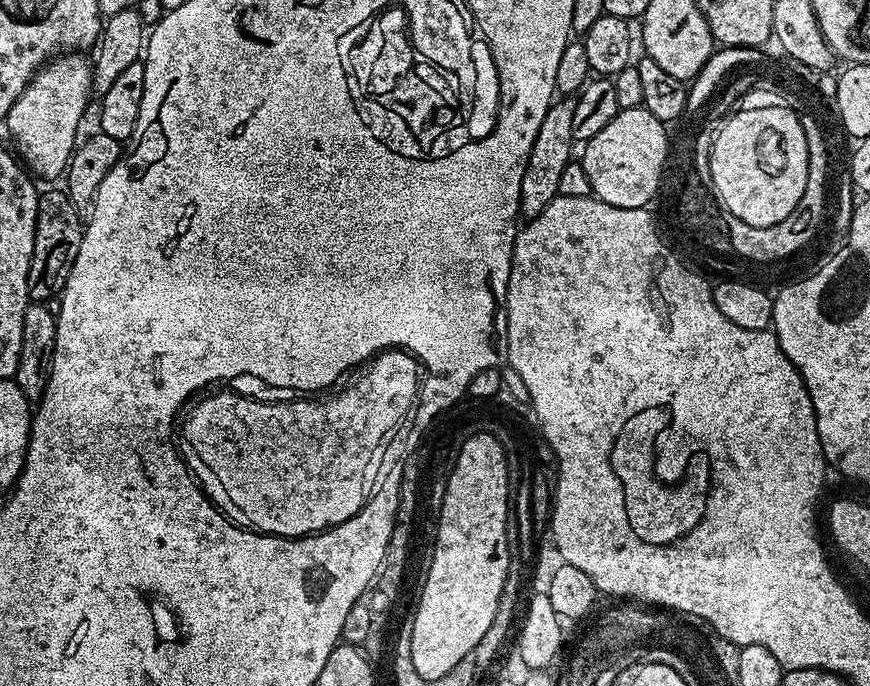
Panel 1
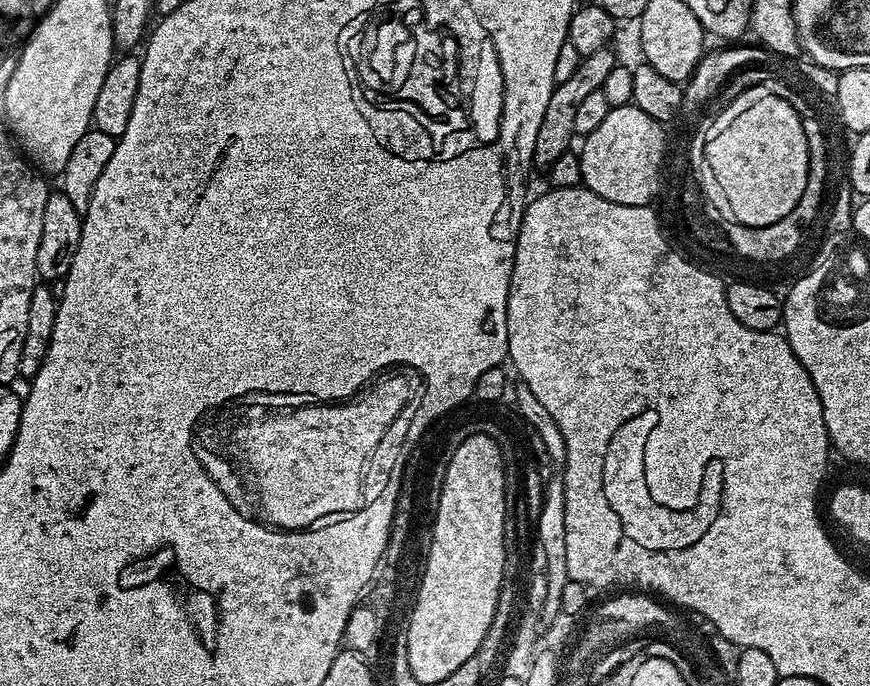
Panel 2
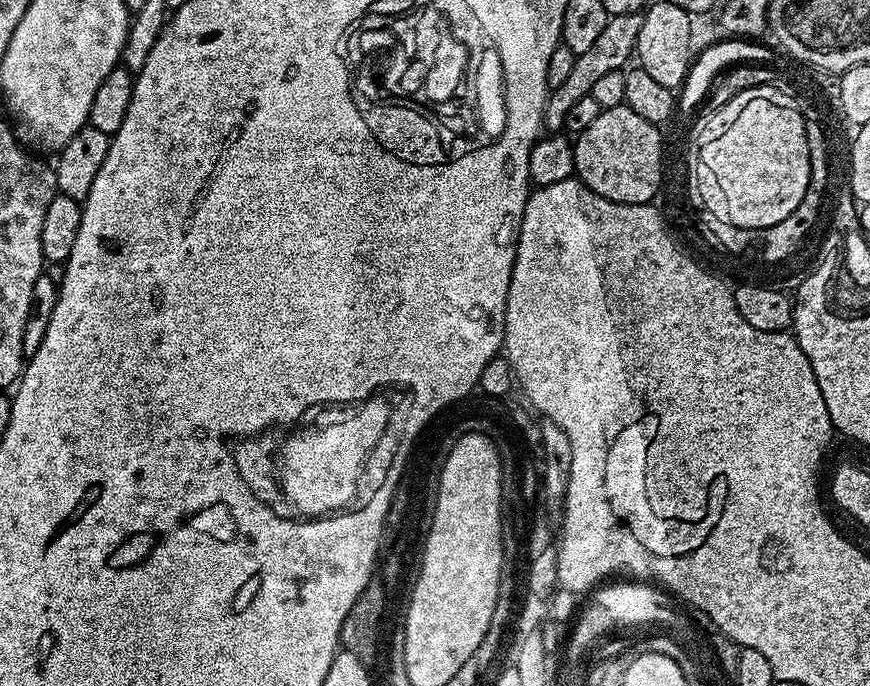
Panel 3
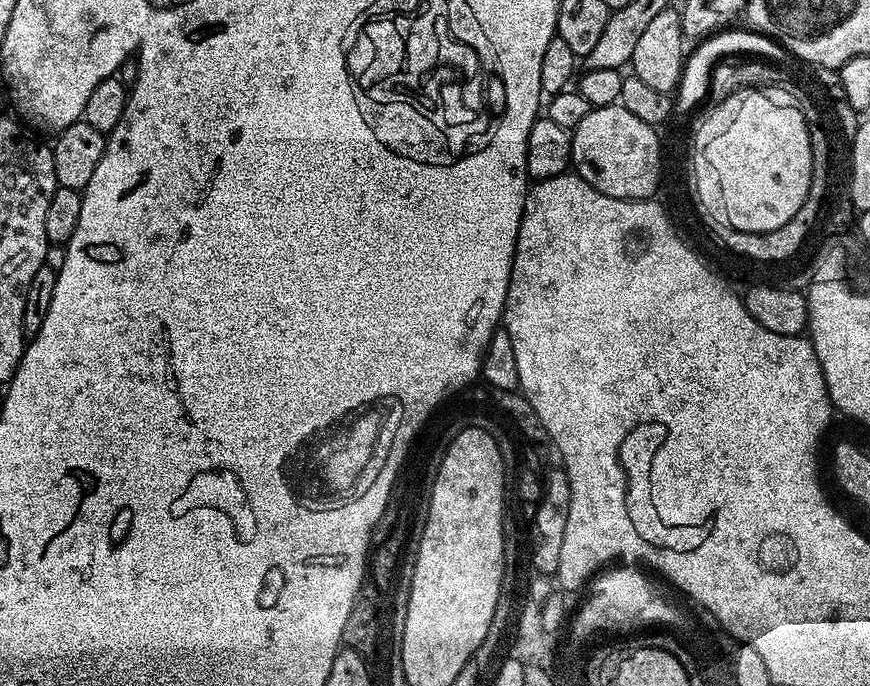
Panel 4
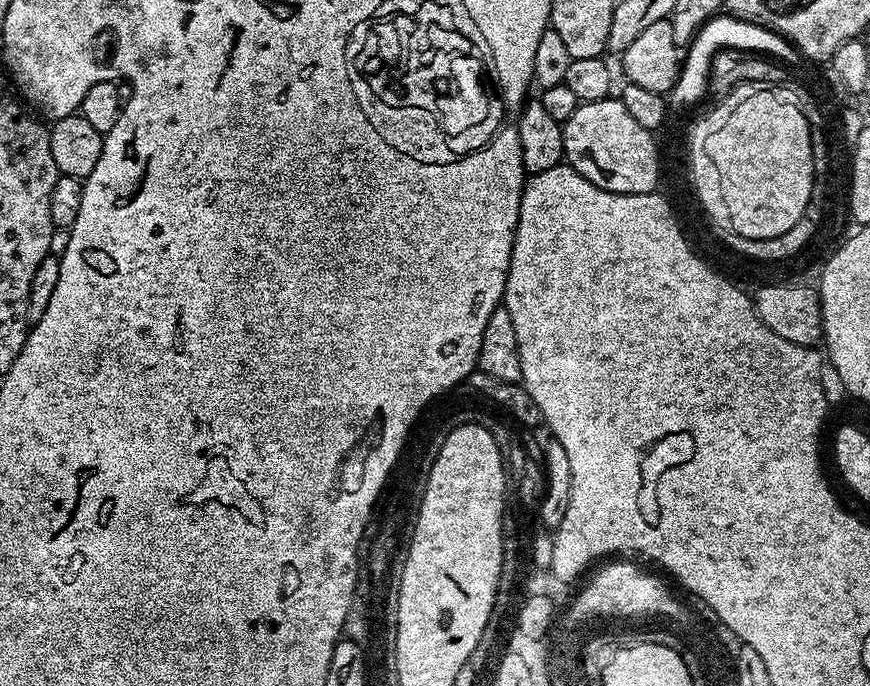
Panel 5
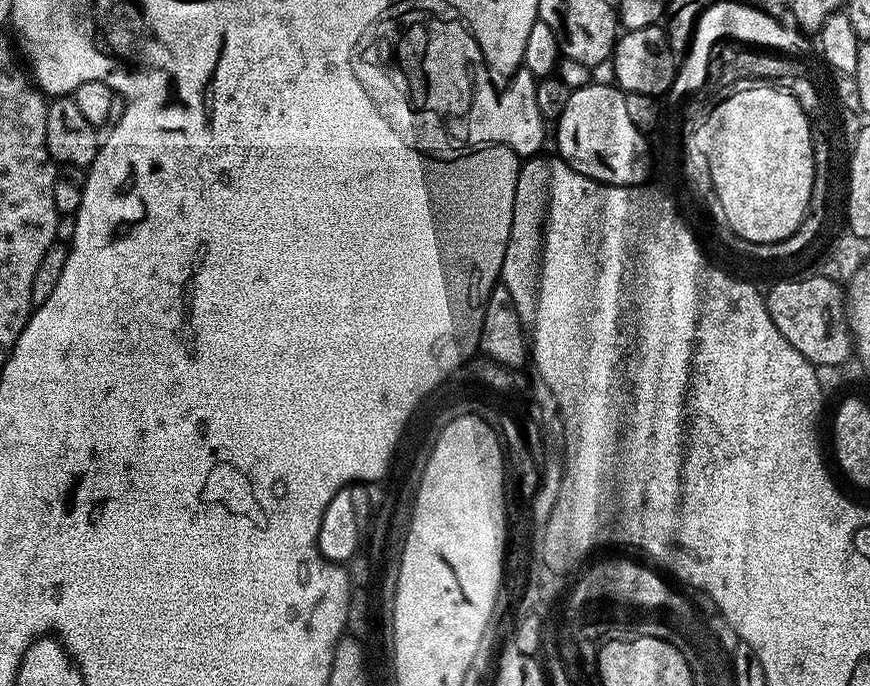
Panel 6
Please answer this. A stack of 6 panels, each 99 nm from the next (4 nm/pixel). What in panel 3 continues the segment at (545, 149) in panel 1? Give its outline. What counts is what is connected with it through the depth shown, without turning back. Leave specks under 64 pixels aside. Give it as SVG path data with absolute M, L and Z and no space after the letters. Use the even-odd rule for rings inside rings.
M639 12L609 16L601 36L586 49L586 54L577 56L570 75L563 80L562 86L549 91L548 101L544 107L543 123L543 127L549 133L556 134L564 128L566 114L570 114L571 107L576 105L581 98L591 96L592 87L606 74L610 74L610 70L621 70L629 63L628 59L630 61L633 59L638 42L638 30L642 30L642 15Z

